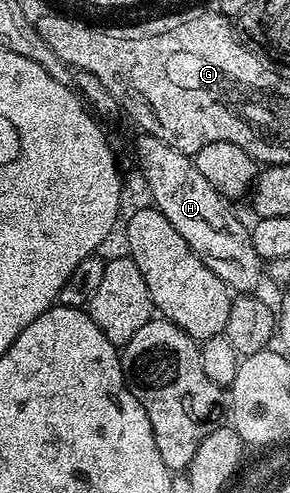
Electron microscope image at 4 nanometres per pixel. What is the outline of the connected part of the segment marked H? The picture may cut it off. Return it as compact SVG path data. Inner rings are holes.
M138 132L136 136L133 153L137 156L141 177L153 196L152 204L183 236L200 261L230 290L254 292L263 279L263 262L251 243L250 228L233 213L230 202L204 178L188 154L155 139L150 133Z

